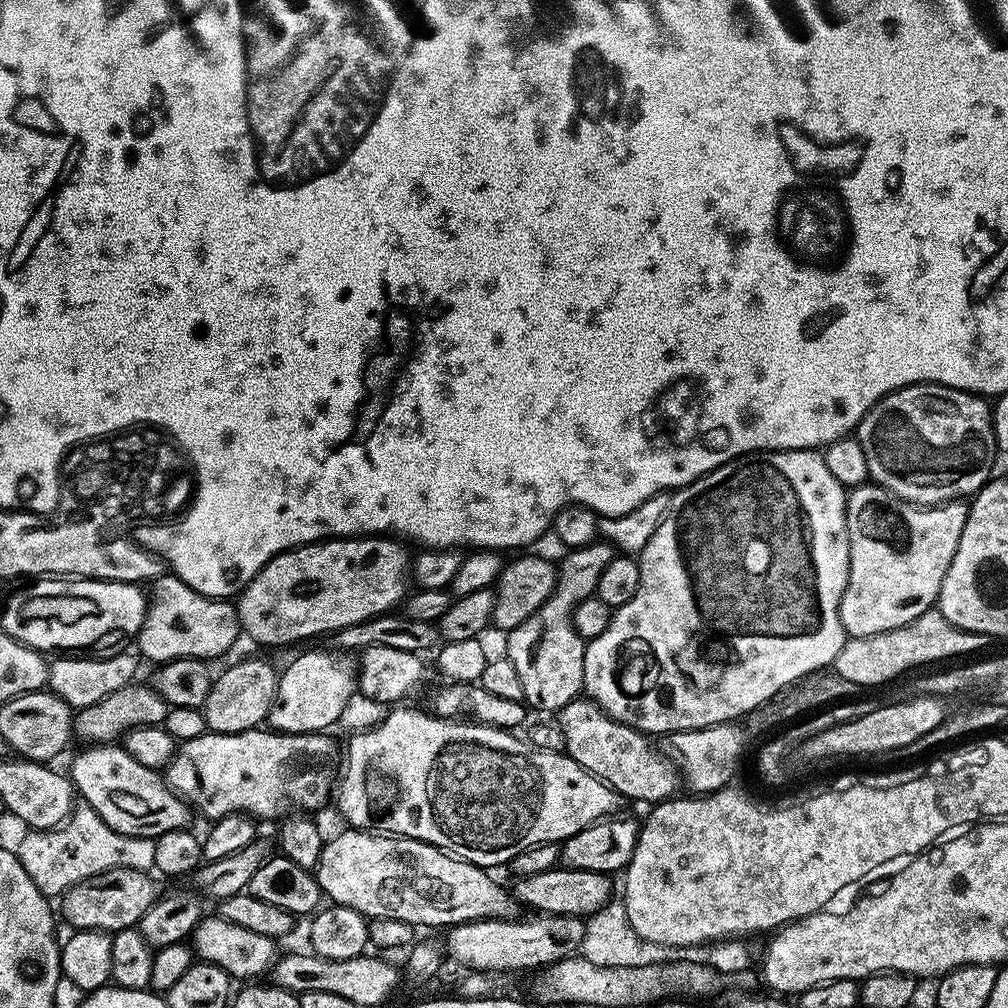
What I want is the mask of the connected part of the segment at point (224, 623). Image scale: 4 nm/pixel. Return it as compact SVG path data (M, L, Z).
M172 574L161 575L159 584L160 629L148 640L148 656L156 666L170 664L173 660L216 660L242 640L240 618L231 603L207 600Z

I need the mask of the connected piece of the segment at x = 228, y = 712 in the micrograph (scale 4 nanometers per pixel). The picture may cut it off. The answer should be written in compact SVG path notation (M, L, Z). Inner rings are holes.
M244 660L233 668L228 668L208 689L208 700L203 713L208 723L209 733L217 736L233 736L243 732L254 732L260 724L272 715L276 701L276 691L280 685L278 668L264 660Z

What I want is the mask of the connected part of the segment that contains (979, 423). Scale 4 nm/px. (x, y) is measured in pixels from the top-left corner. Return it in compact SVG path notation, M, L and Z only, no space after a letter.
M911 384L899 392L891 392L866 413L854 433L862 450L866 450L871 483L892 492L905 504L915 504L917 508L938 508L971 497L986 483L984 455L988 448L996 448L993 411L993 405L985 397L960 392L957 388L944 388L940 384Z

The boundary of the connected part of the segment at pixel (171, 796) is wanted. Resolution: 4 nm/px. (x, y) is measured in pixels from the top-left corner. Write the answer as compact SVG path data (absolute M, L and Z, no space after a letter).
M88 746L88 749L73 762L70 779L77 793L100 815L102 822L106 822L110 830L123 836L157 841L171 832L185 831L191 825L188 823L191 822L192 816L194 817L193 809L168 787L167 779L157 769L142 766L142 762L134 759L123 746Z

